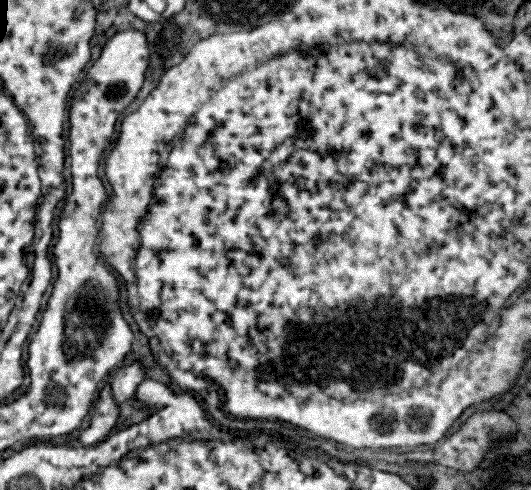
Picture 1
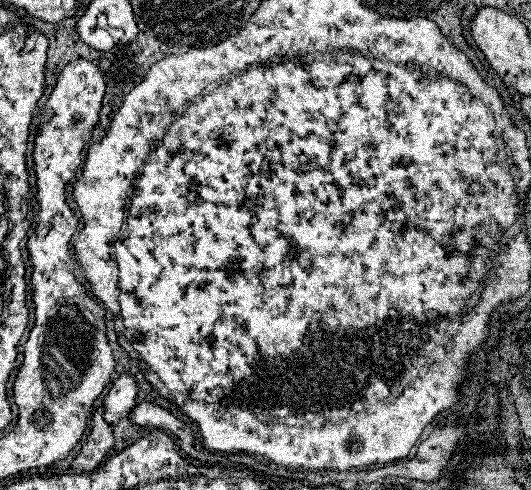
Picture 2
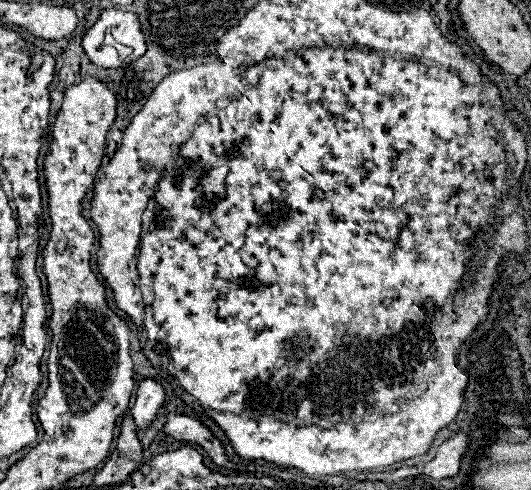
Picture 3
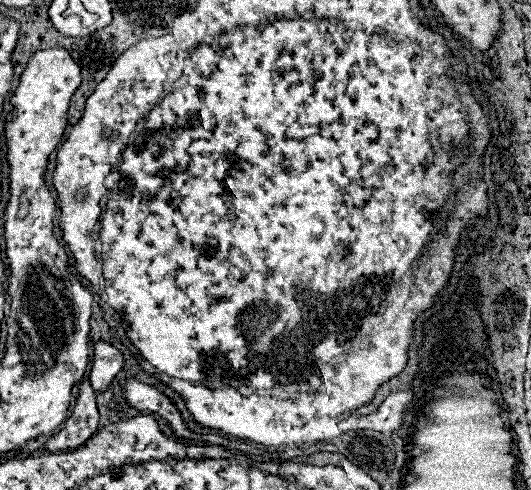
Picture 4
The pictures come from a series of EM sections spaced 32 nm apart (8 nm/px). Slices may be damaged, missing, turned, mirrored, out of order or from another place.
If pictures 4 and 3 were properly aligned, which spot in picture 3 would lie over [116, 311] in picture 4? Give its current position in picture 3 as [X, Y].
[158, 343]

